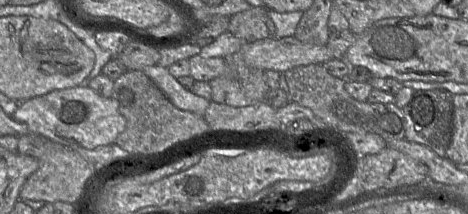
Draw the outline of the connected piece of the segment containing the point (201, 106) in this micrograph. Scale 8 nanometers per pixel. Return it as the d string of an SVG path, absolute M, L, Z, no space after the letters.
M154 65L146 67L143 72L155 83L175 107L204 117L210 101L183 87L169 73L168 68Z

